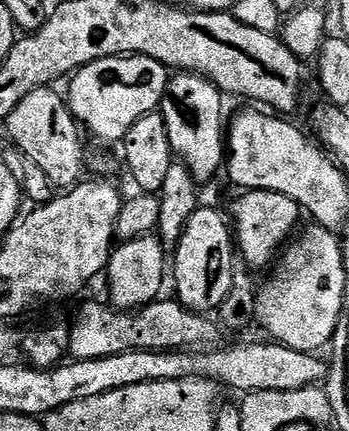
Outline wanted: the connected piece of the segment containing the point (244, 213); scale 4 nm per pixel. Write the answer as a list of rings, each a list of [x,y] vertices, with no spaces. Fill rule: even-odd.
[[[251,189],[240,193],[232,203],[232,217],[230,215],[230,223],[234,228],[234,247],[239,258],[241,255],[249,263],[247,264],[249,268],[264,267],[268,262],[271,264],[297,230],[296,222],[300,218],[302,218],[300,206],[282,193]],[[292,230],[294,231],[291,233]]]

